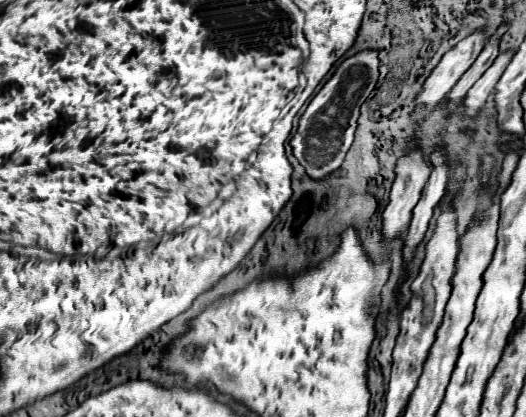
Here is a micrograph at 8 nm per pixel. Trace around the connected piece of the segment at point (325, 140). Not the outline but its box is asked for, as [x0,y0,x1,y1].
[290,50,378,178]

